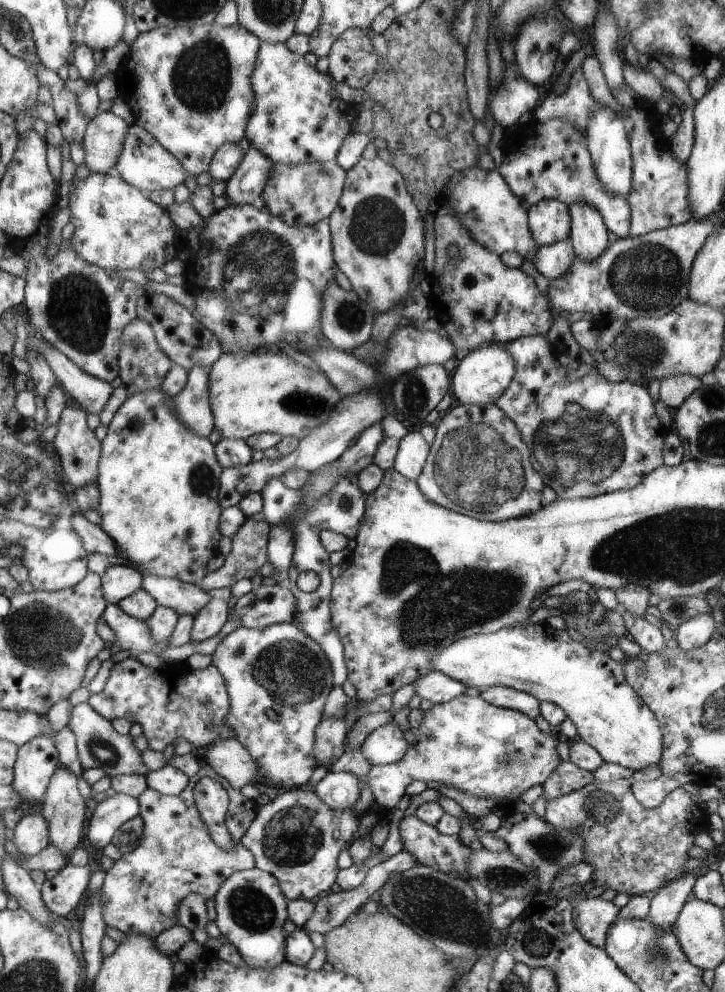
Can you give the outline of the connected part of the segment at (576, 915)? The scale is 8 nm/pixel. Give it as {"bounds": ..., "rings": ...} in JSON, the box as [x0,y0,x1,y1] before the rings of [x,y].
{"bounds":[573,896,621,949],"rings":[[[600,896],[593,899],[584,897],[573,908],[573,921],[589,943],[604,949],[609,929],[620,912],[621,908],[612,901],[602,900]]]}

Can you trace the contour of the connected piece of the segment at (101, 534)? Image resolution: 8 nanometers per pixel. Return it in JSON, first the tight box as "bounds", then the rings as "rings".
{"bounds":[73,512,120,556],"rings":[[[82,512],[73,516],[76,530],[82,535],[86,548],[91,553],[104,553],[110,556],[120,555],[118,543],[102,525],[90,522],[90,519]]]}

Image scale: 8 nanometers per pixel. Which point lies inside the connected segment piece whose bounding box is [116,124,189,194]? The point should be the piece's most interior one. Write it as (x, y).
(144, 163)

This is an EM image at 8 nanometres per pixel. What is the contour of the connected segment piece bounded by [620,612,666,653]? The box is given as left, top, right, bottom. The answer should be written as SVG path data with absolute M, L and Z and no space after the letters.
M632 613L620 614L623 616L628 637L636 642L643 652L657 653L666 647L666 640L660 627L651 624L642 617L634 616Z

